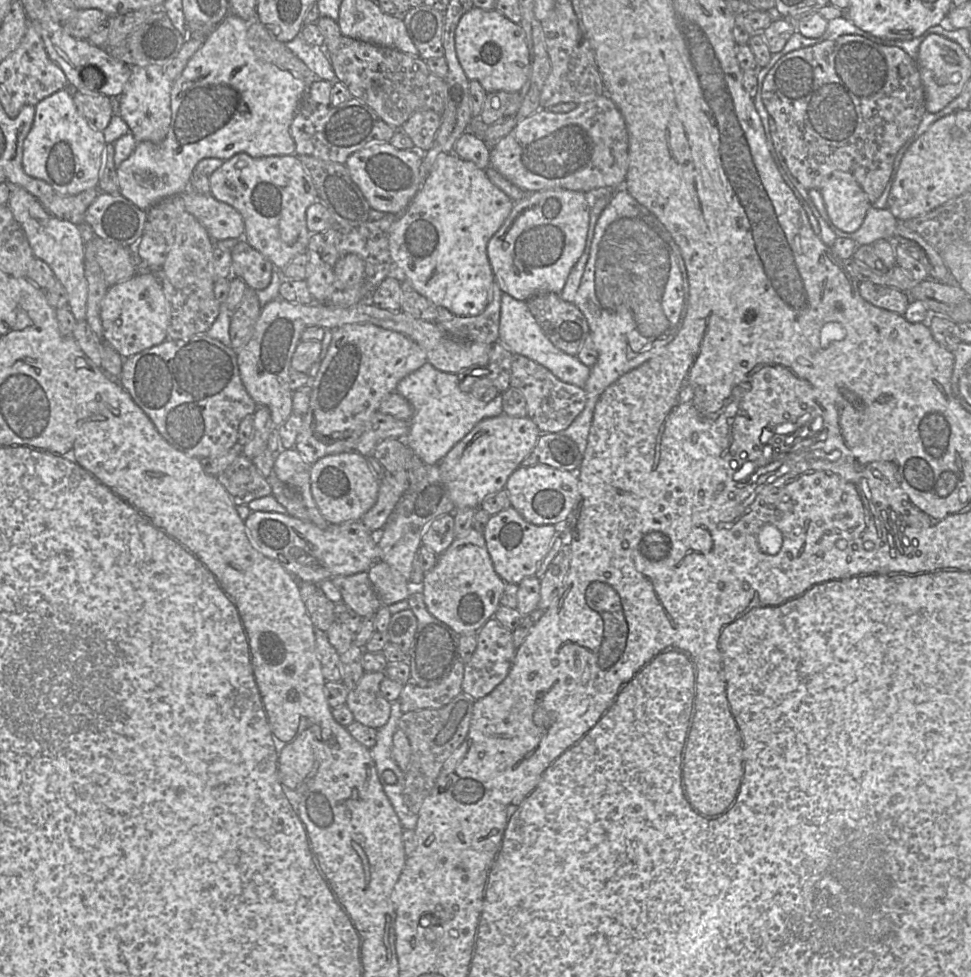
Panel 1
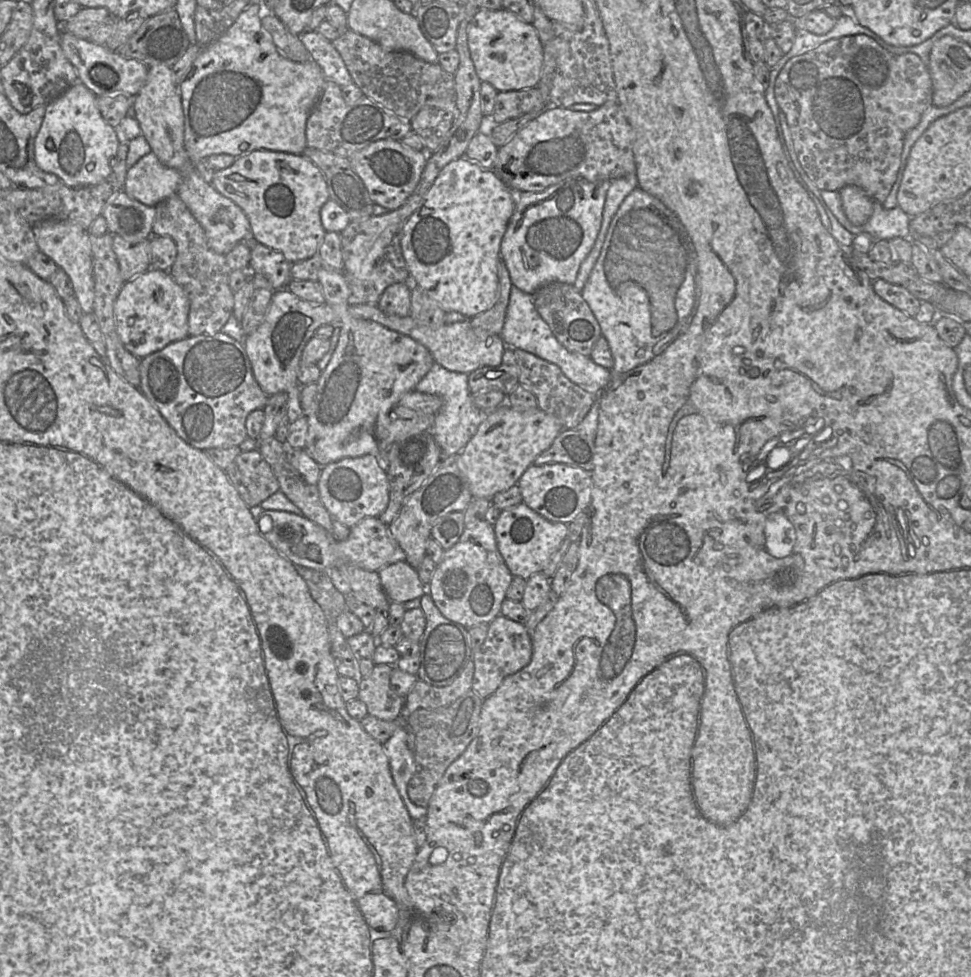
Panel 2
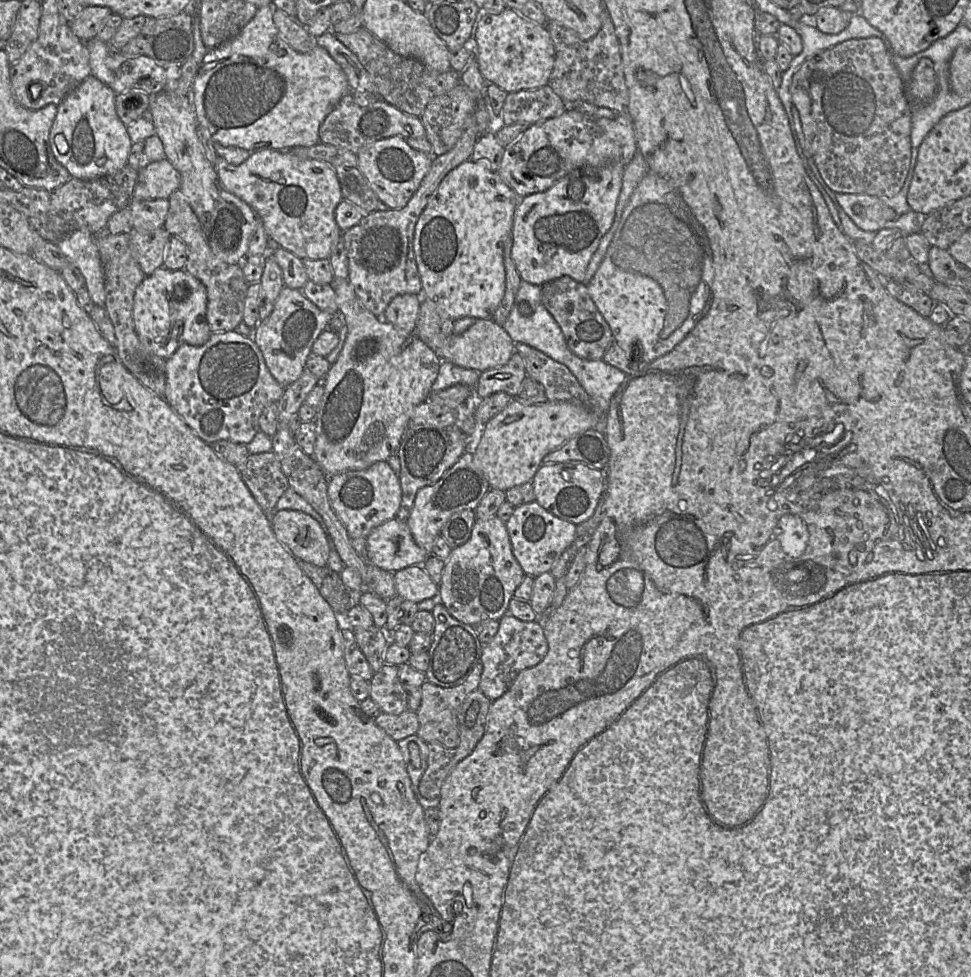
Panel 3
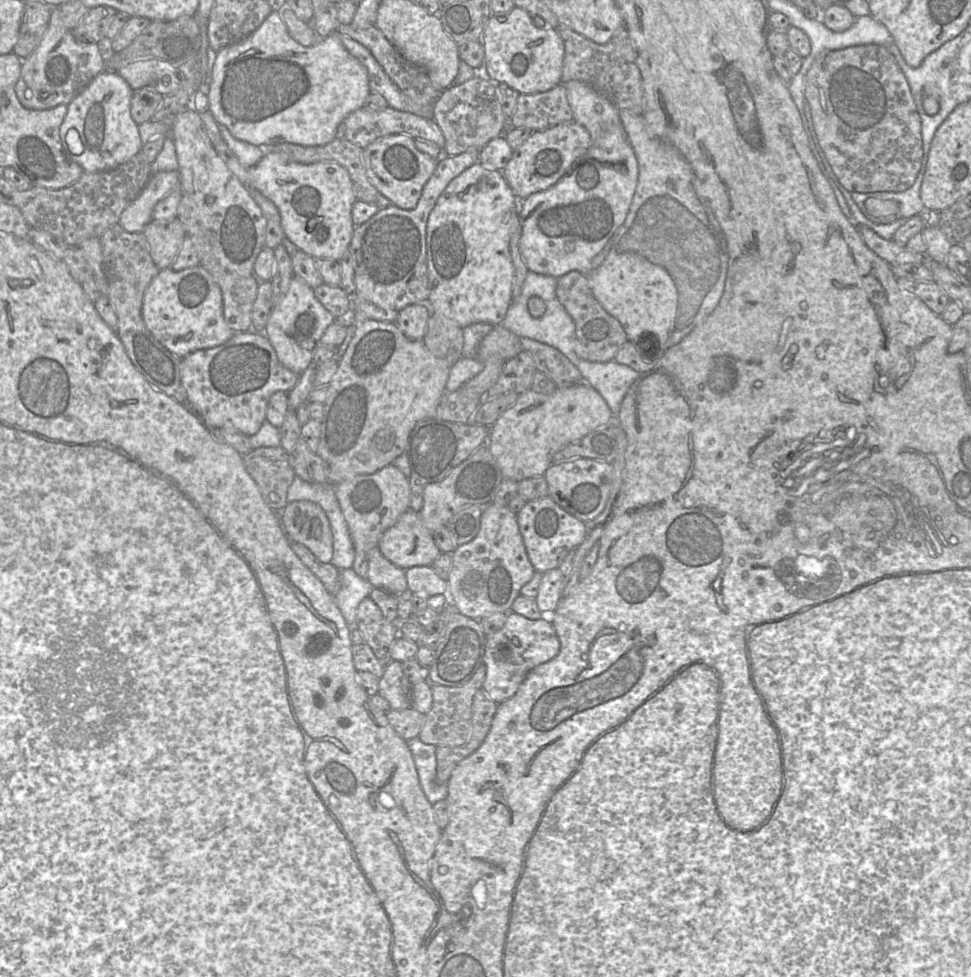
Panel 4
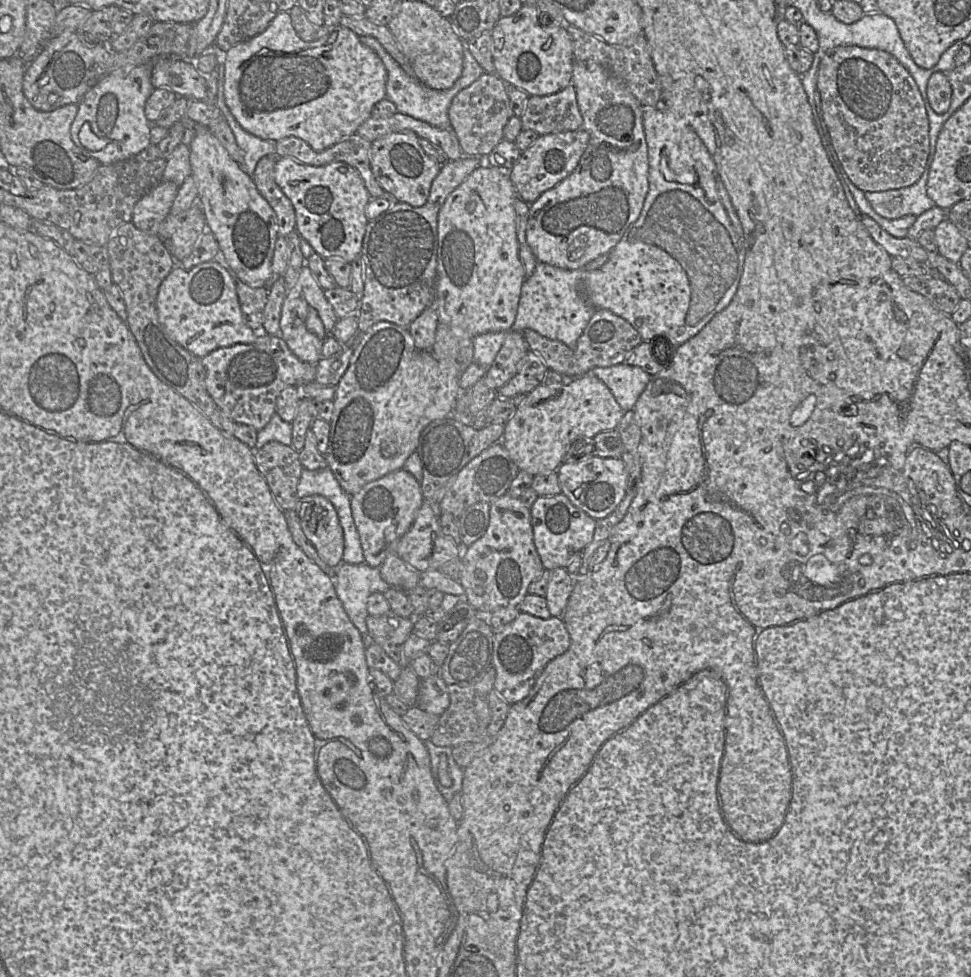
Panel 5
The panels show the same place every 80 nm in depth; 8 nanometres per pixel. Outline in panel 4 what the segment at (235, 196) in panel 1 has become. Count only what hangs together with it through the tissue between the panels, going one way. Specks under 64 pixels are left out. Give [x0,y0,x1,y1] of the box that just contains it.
[198,110,357,261]

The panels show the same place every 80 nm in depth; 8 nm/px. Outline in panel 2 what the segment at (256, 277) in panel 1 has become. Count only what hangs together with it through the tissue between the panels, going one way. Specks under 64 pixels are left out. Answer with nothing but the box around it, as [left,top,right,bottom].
[241,239,293,290]

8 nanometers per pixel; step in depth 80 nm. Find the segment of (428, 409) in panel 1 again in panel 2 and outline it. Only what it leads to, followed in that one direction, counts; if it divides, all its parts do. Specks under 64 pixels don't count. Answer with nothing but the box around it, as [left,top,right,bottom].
[414,363,491,458]

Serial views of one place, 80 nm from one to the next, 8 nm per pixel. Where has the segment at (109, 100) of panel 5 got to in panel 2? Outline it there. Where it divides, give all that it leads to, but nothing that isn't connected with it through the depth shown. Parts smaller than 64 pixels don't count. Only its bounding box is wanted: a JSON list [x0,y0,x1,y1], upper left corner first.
[34,82,120,187]

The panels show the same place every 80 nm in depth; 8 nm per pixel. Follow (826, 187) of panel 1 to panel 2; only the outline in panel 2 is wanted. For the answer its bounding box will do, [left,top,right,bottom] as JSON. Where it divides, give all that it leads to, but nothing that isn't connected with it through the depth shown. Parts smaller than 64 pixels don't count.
[838,185,877,226]

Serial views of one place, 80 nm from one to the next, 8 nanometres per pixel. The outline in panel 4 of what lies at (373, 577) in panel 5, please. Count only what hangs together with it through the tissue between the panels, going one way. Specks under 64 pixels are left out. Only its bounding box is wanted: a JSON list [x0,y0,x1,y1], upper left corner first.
[335,567,374,628]

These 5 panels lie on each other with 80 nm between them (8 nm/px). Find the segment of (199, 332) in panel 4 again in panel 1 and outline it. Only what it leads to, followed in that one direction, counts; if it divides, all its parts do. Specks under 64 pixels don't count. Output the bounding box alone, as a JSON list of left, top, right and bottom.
[101,272,171,358]

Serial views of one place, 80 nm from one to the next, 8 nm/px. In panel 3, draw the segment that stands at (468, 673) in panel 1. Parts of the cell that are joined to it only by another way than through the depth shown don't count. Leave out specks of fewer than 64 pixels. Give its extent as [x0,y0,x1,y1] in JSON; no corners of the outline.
[478,613,548,701]

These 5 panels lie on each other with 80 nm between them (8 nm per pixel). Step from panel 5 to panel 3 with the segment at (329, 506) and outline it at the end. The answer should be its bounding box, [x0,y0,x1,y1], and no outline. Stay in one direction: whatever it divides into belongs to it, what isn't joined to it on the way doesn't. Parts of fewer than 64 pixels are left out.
[270,510,330,566]

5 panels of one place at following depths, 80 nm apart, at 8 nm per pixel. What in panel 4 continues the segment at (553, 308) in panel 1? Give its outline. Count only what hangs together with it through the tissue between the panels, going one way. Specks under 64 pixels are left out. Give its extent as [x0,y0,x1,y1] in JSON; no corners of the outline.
[556,271,628,361]

